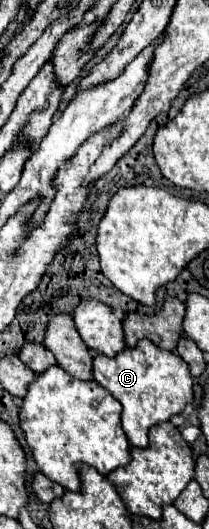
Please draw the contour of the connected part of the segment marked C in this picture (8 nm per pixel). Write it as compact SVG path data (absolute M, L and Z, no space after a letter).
M141 340L135 348L127 348L115 358L97 354L93 360L93 378L121 402L123 430L135 448L147 448L149 428L167 422L173 414L181 414L193 402L193 376L187 364L179 354L161 350L151 340Z

